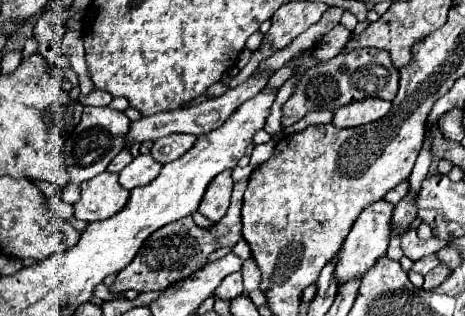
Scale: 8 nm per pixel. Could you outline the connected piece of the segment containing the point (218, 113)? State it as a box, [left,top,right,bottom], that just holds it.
[126,76,268,148]

